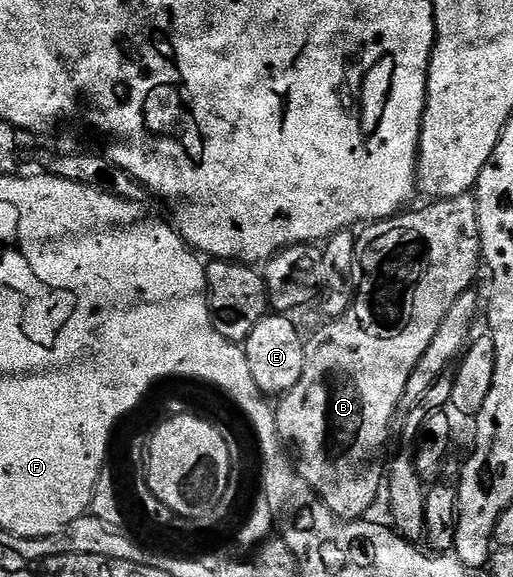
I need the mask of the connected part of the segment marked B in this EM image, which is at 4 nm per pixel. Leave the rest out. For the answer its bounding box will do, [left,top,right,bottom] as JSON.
[274,196,482,521]

